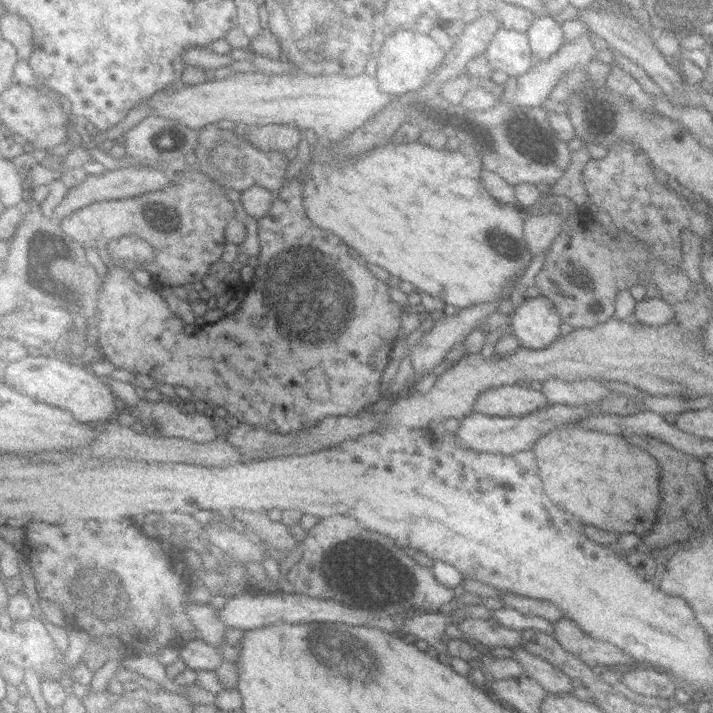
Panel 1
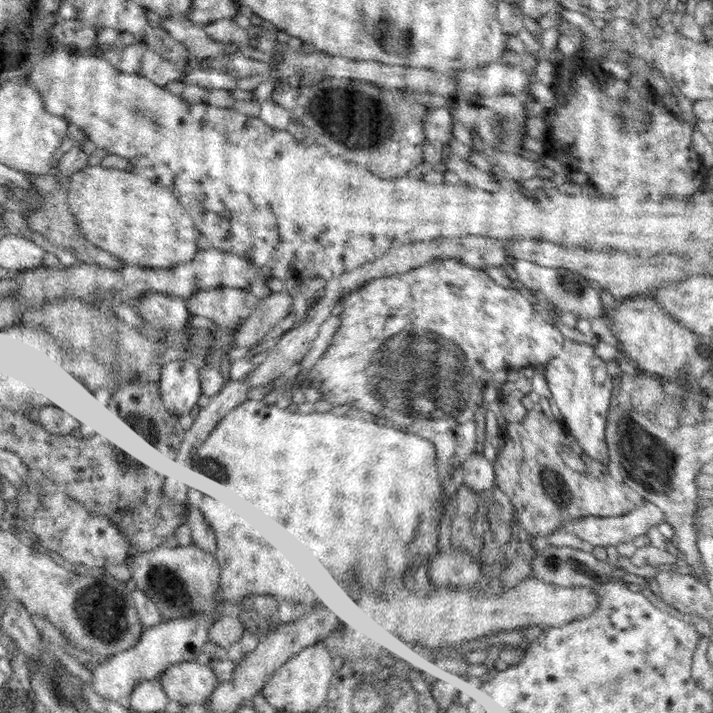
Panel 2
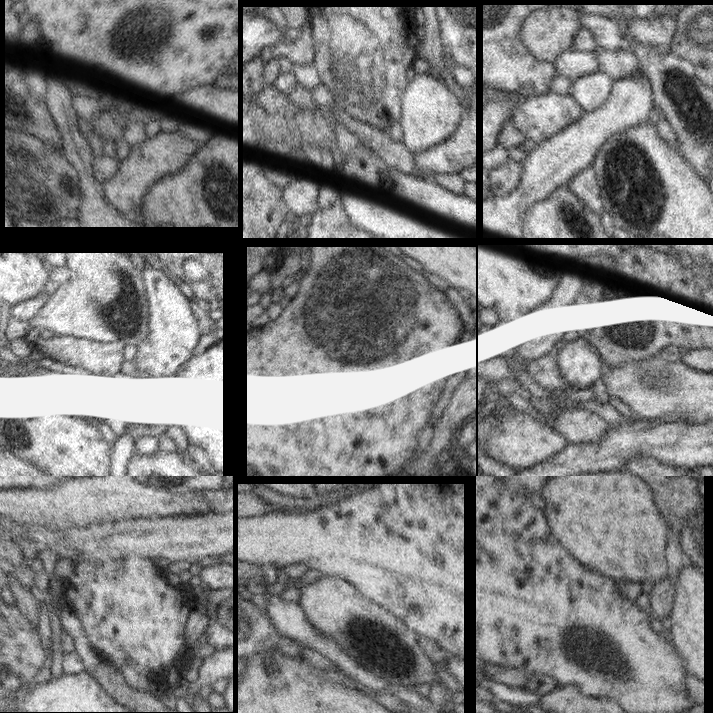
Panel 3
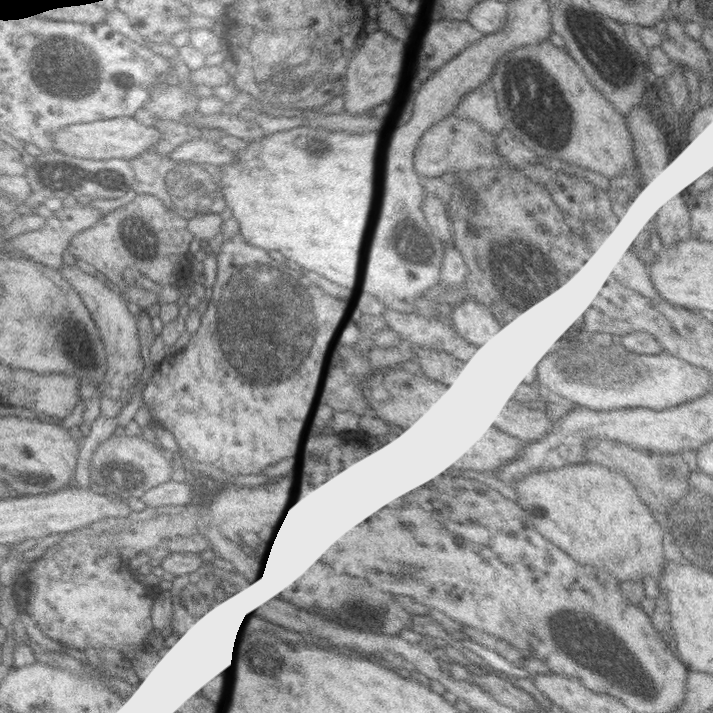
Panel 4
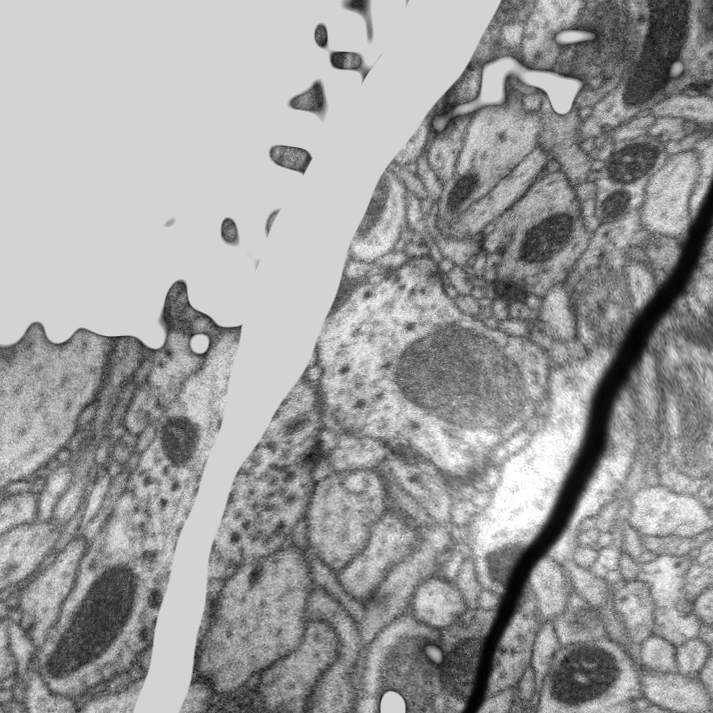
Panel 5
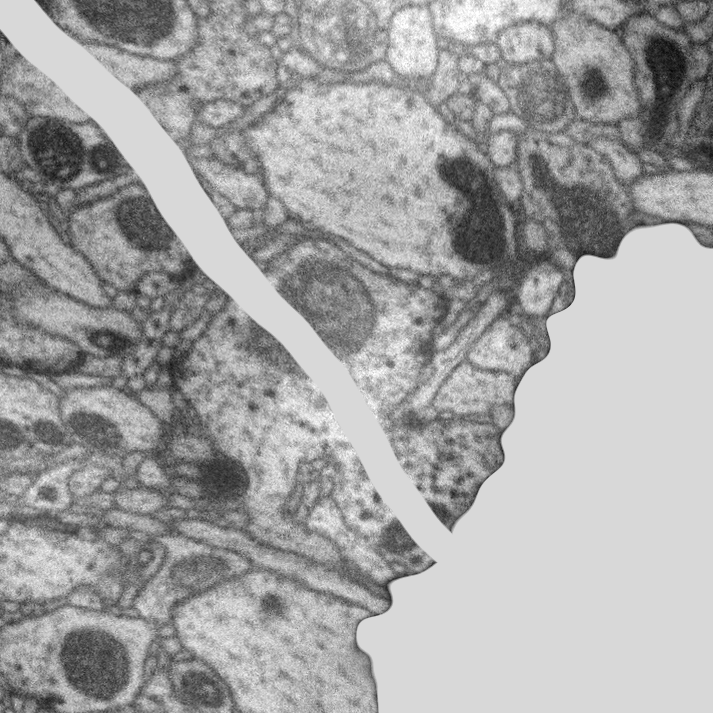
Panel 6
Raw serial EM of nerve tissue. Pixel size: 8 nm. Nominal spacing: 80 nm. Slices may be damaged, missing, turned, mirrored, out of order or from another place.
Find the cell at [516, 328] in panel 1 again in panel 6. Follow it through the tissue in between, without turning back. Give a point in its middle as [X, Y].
[537, 288]

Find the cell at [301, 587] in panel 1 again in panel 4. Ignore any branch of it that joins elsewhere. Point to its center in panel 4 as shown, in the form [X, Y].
[306, 584]

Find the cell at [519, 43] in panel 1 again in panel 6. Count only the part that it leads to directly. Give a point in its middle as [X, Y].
[527, 41]

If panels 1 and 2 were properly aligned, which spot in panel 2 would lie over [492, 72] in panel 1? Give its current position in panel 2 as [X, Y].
[206, 667]

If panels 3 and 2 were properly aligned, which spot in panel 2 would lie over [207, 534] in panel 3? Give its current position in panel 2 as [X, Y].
[536, 218]

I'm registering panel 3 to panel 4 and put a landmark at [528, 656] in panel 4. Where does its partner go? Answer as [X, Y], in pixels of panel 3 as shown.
[531, 678]

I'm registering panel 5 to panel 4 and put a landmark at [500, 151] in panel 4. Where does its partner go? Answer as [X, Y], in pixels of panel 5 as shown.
[543, 639]

